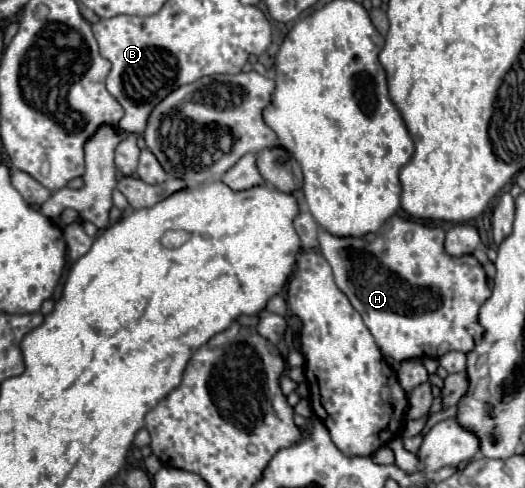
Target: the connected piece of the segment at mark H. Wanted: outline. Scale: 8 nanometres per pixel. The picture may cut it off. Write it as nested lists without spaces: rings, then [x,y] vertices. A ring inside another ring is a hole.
[[[395,215],[395,217],[391,217],[391,219],[387,219],[387,223],[379,229],[379,231],[375,231],[375,233],[369,233],[369,235],[365,235],[365,237],[333,237],[331,233],[327,233],[327,231],[319,231],[319,247],[321,247],[321,253],[323,253],[323,257],[327,259],[327,263],[331,265],[331,269],[333,269],[333,275],[335,275],[335,283],[337,283],[337,287],[347,295],[347,299],[351,301],[351,305],[361,313],[361,317],[363,317],[363,321],[365,321],[365,325],[367,325],[367,329],[371,331],[371,335],[375,337],[375,343],[377,343],[377,347],[383,351],[383,355],[387,355],[387,357],[393,357],[395,361],[407,361],[407,359],[413,359],[413,357],[433,357],[433,359],[439,359],[439,357],[443,357],[445,353],[449,353],[449,351],[463,351],[463,353],[467,353],[467,351],[471,351],[471,347],[475,345],[475,341],[473,341],[473,337],[469,335],[469,327],[475,327],[477,331],[479,331],[479,327],[477,327],[477,313],[479,313],[479,307],[491,297],[491,289],[489,289],[489,285],[487,285],[487,275],[485,275],[485,271],[483,271],[483,267],[481,267],[481,263],[473,257],[473,255],[463,255],[463,257],[451,257],[451,255],[447,255],[445,253],[445,249],[443,249],[443,241],[445,241],[445,231],[441,229],[441,227],[435,227],[435,225],[427,225],[427,223],[423,223],[423,221],[413,221],[413,219],[407,219],[407,217],[399,217],[399,215]]]

